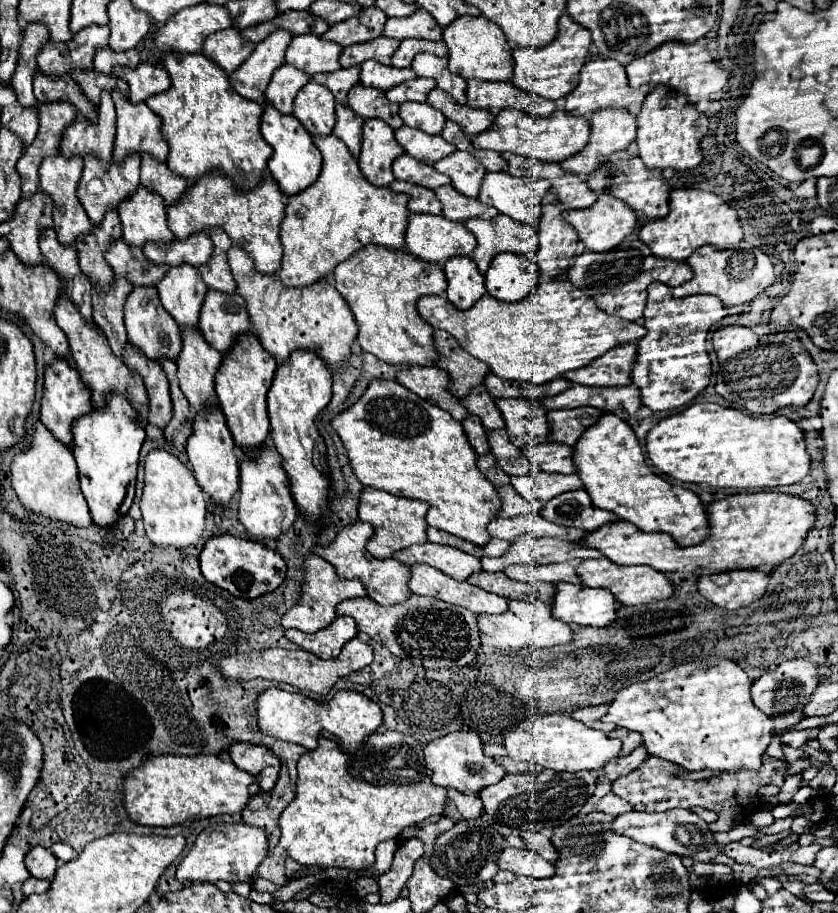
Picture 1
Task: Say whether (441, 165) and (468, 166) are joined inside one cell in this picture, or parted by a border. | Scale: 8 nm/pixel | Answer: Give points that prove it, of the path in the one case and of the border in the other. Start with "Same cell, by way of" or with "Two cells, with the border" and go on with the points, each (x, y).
Same cell, by way of (463, 161)

